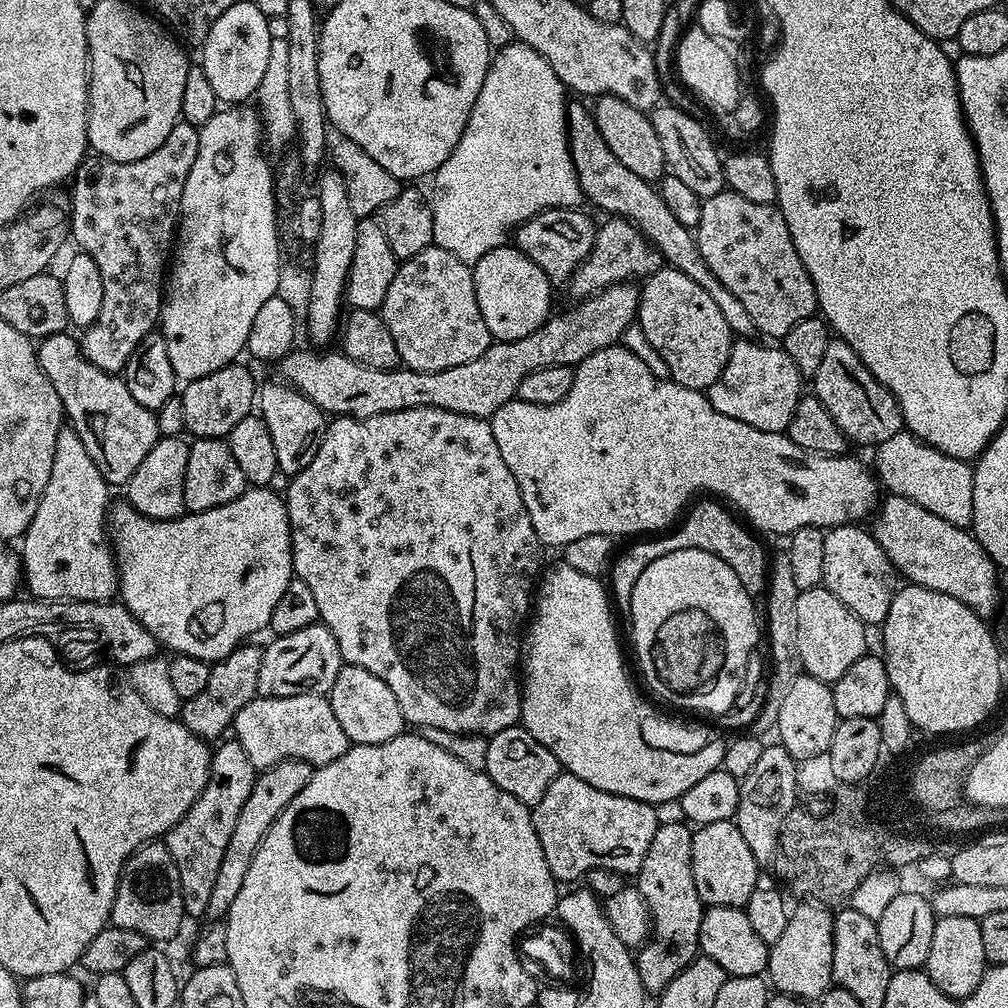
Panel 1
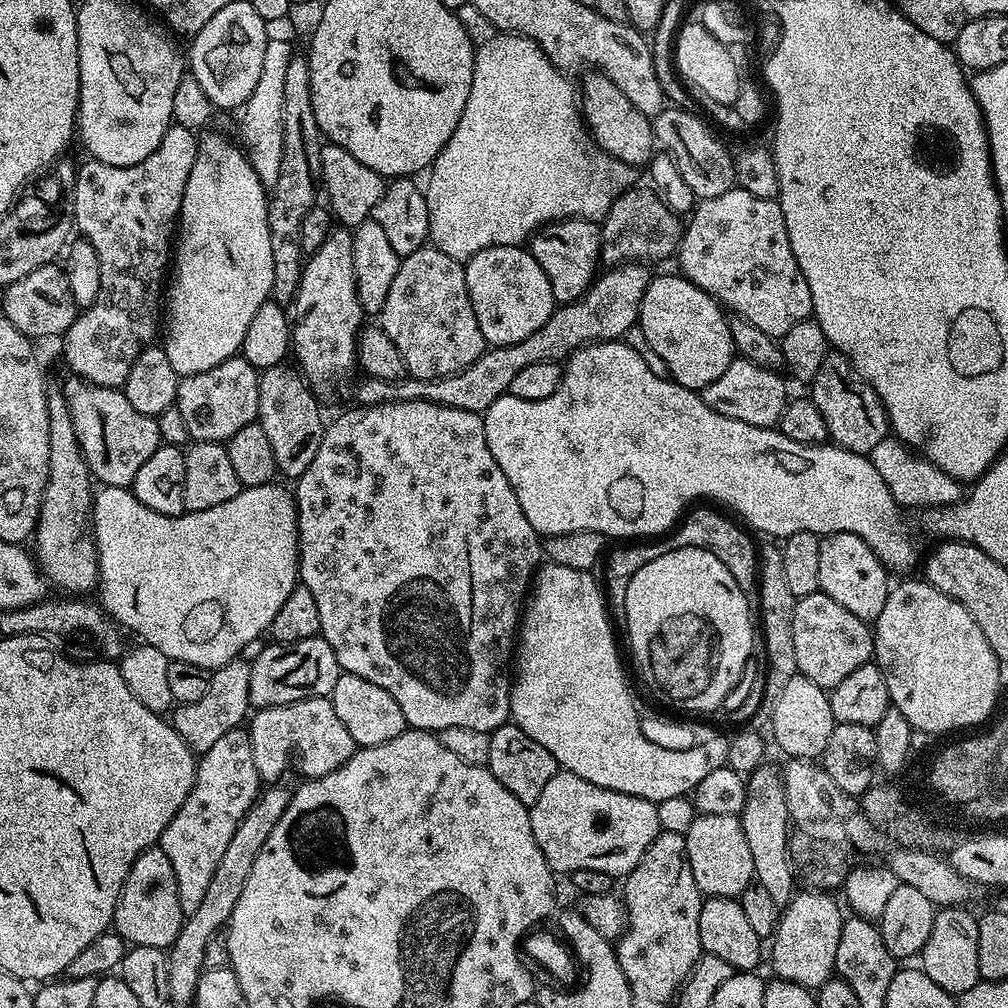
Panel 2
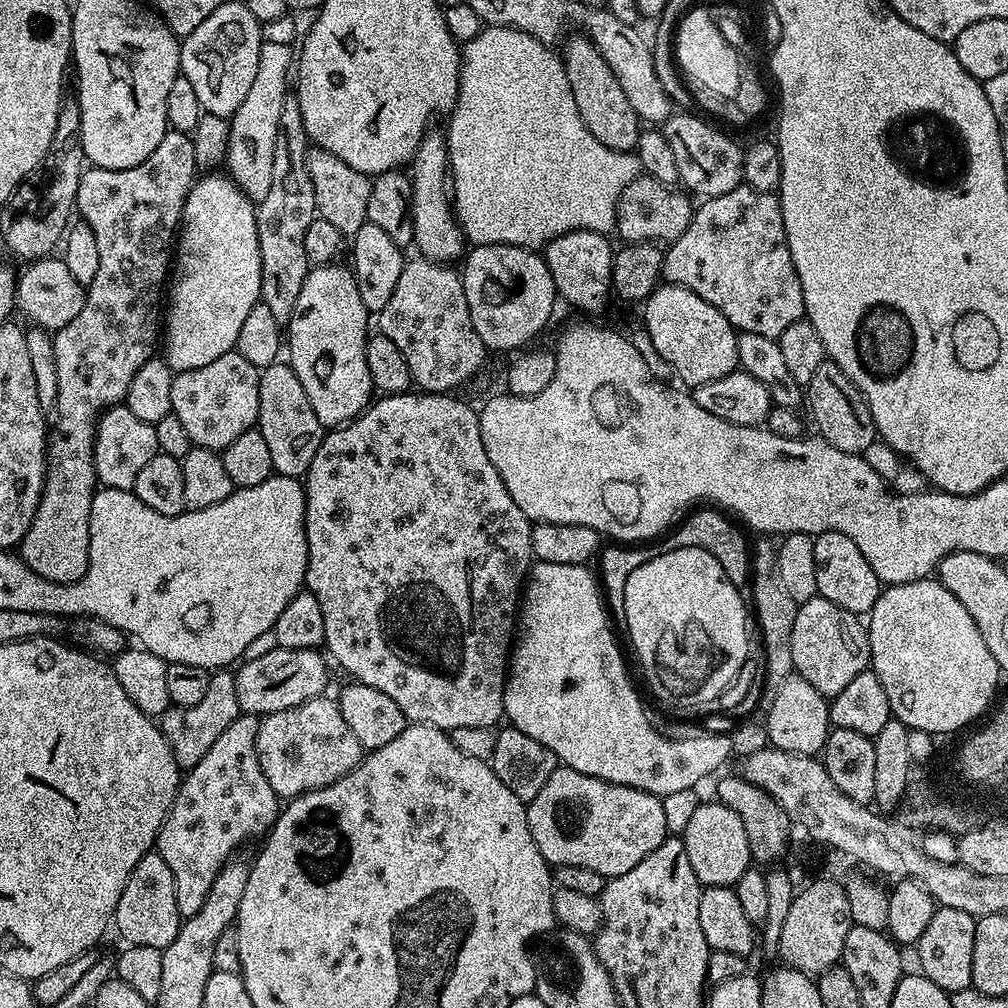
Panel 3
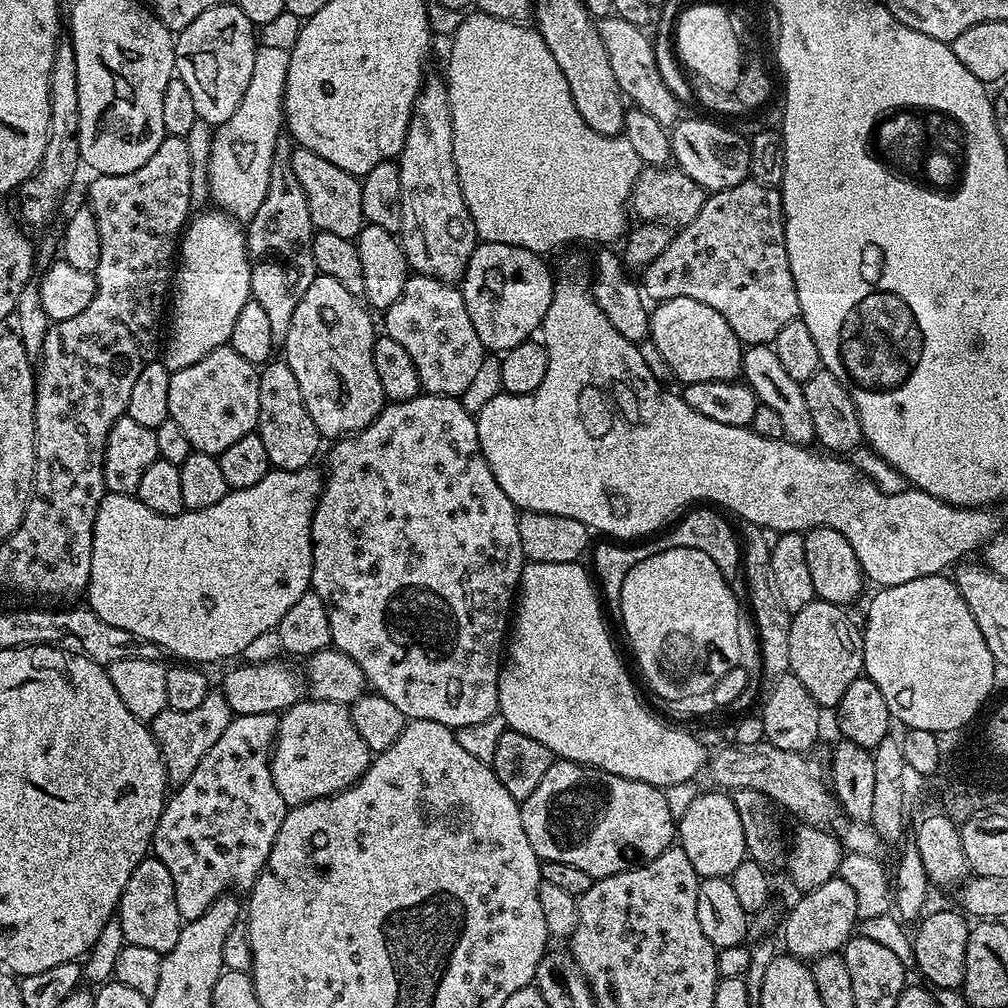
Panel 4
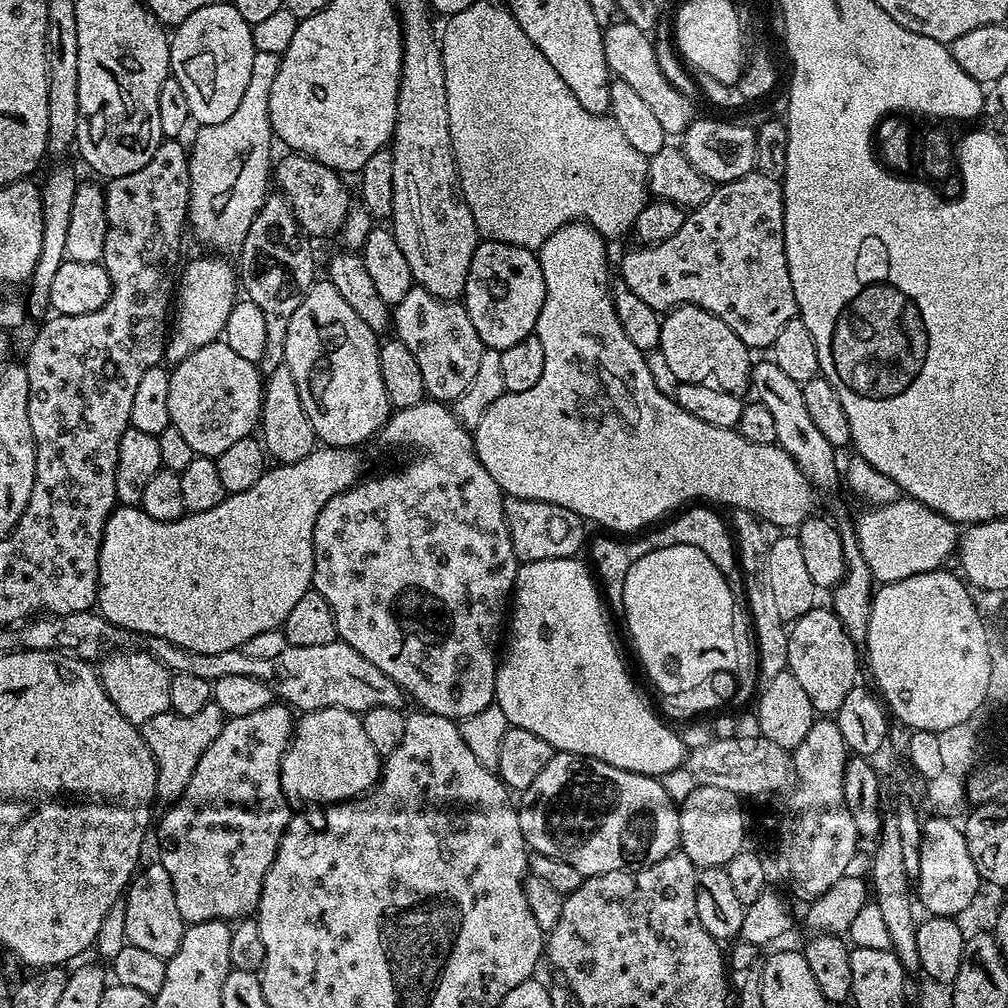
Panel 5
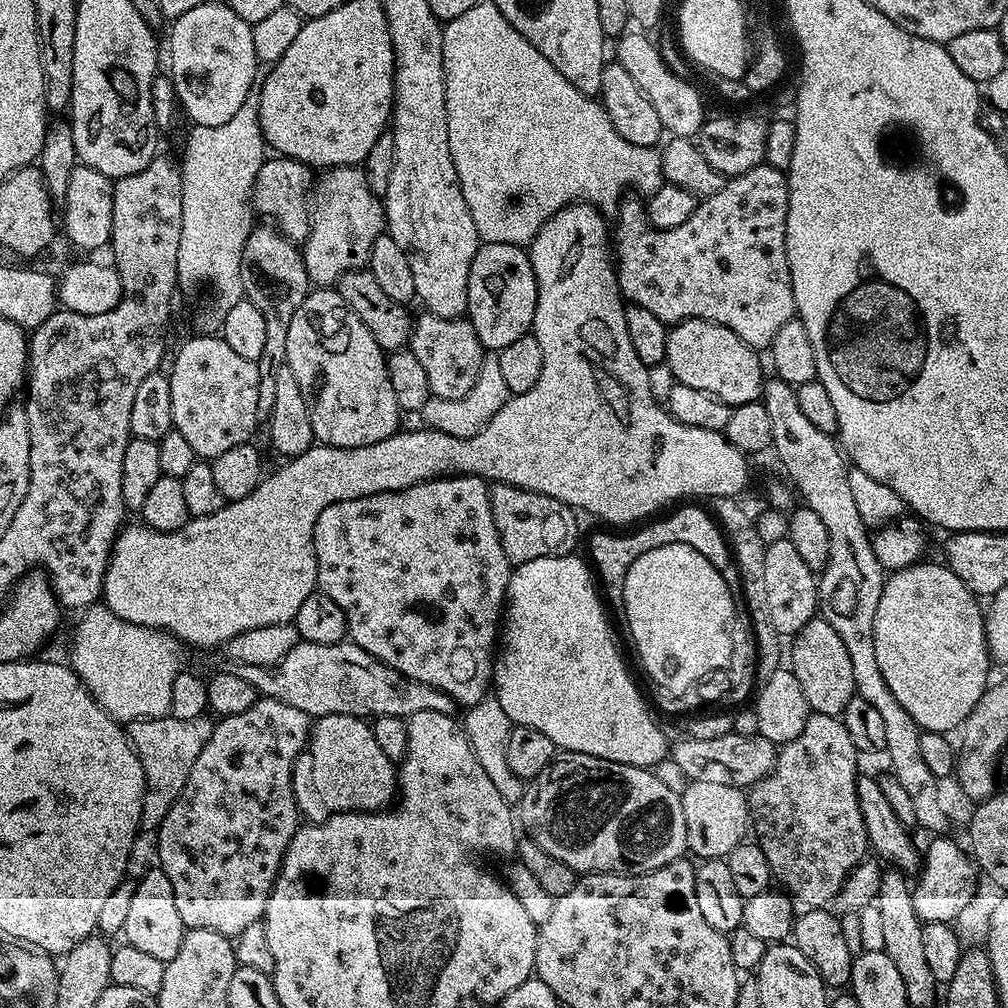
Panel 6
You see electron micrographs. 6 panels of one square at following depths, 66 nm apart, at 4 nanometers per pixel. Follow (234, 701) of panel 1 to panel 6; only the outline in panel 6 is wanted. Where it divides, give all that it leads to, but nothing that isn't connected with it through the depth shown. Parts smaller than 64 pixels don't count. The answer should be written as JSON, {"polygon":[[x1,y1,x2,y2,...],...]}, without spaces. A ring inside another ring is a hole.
{"polygon":[[207,715,189,720,179,720,173,716,159,716,149,720,129,720,126,724,128,740,144,767,144,809,140,819,141,829,159,829,160,824,170,814,170,806,178,802,182,794,182,786,186,786,186,778,190,778,190,770,194,770,194,762,198,762,198,754,202,754,202,746,210,738,214,724]]}

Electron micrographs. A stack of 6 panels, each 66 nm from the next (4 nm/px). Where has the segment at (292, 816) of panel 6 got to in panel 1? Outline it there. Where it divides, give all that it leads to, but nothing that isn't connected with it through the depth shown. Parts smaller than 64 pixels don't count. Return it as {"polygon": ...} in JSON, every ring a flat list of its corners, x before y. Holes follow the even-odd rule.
{"polygon":[[235,738,225,739,224,742,220,749,217,747,213,751,210,778,202,794,198,794,194,806,186,810,184,817,169,830,166,837,170,858,174,858,174,866,178,866,182,902,189,917,203,917,207,913,210,889,214,887,222,854,226,854,226,842,230,842,234,822,238,822,238,814,242,814,242,806,246,806,246,798,250,798,250,790,258,775,250,758,246,758,246,750,242,750]]}

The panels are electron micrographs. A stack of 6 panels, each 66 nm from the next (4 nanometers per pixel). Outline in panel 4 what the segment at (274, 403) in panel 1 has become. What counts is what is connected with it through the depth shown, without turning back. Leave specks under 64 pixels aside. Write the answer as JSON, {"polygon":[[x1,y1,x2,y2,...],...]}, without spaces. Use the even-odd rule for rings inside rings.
{"polygon":[[273,358,259,369,258,382,258,422,256,431,266,446,266,458,273,469,281,472,302,470,313,463,316,451,320,448,322,437,318,426,314,426,314,418,310,418,310,410,306,410,306,402,302,402,302,390,298,390,298,378,294,378,294,370,290,370,287,360]]}

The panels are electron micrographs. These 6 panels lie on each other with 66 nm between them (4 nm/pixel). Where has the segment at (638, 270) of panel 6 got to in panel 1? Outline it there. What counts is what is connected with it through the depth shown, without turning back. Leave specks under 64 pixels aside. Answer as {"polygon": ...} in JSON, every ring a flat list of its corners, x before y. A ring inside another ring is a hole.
{"polygon":[[723,190,704,200,702,206,702,222,694,230,696,245,706,262,706,266,746,306,750,318,754,318,757,333,764,338,776,336,782,338,798,326,806,318,817,315,816,291,814,282,802,266,802,258,798,258,794,242,790,238,790,226,786,226,786,218,780,213,776,204,750,202,750,198,742,198,742,194,731,190]]}

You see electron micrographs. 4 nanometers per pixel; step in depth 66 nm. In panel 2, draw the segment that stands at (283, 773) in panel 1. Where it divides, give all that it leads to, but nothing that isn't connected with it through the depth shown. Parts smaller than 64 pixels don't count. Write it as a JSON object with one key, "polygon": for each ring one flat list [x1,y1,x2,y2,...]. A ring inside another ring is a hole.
{"polygon":[[284,786,265,787,242,818,242,822,238,822,238,830,234,830,234,838,230,838,225,852,222,853,222,859,214,869,214,875,210,877,210,886,206,886,206,894,202,897,202,902,198,902,198,910,187,913,178,938,167,949,170,970,169,1001,173,1005,191,1005,196,996,198,978,205,971,206,942,210,942,210,938,214,938,214,934,221,931,234,914,238,894,242,894,242,886,246,878,250,878,250,870,254,867,254,858,258,858,258,850,262,850,266,838,270,838,270,830,274,830,278,818,282,818,286,806,292,801,292,792,280,787]]}

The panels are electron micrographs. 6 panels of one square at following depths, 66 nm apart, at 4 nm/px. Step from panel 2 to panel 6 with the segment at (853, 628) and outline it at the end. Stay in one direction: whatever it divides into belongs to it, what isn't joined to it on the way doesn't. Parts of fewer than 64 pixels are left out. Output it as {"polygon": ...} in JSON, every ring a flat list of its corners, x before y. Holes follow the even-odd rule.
{"polygon":[[813,618,802,626,802,630,791,637,792,661,790,667,794,678,802,685,802,694,806,694,806,702,812,712,843,717,846,706,856,695,854,686,854,669,850,663,842,638,834,631,834,626,823,618]]}

